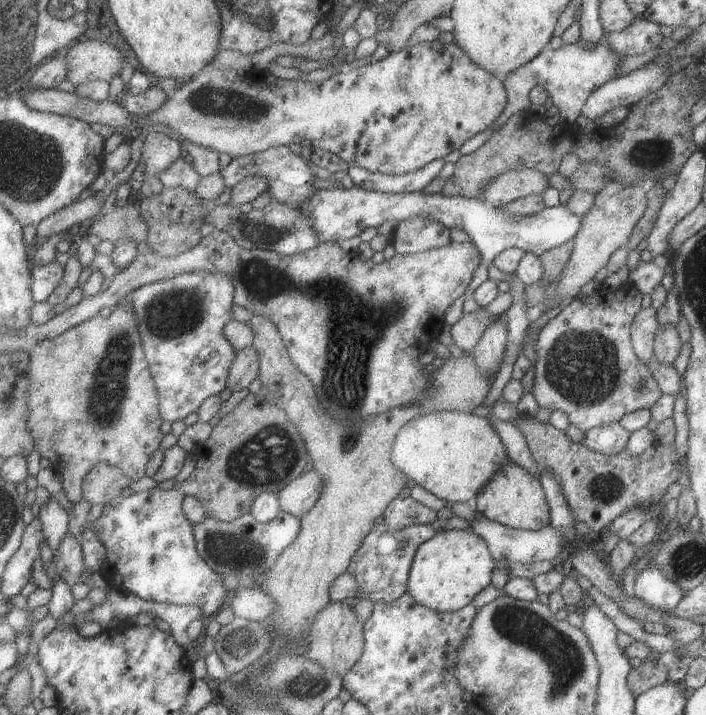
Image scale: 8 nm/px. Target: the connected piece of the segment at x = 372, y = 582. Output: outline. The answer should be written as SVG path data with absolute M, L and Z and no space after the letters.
M377 524L365 537L364 543L353 557L348 572L359 583L358 600L373 603L392 603L409 591L408 582L417 549L439 532L439 524L413 525L403 530L393 530L388 524Z

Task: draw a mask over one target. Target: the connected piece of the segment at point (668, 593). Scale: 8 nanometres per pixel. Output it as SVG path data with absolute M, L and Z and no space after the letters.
M650 562L643 568L642 572L634 578L634 596L641 599L648 607L654 608L662 613L671 612L678 600L685 594L672 579L664 578L657 567Z

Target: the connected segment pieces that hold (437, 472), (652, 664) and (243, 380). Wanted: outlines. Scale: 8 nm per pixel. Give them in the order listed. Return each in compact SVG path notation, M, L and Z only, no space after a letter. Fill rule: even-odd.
M443 411L426 414L412 420L396 438L392 459L417 484L450 503L475 502L475 498L496 478L496 474L511 460L508 448L490 418L465 411Z
M655 659L642 661L637 668L631 669L626 676L628 691L634 698L643 691L667 681L668 667L657 664Z
M254 346L238 351L229 375L228 388L231 391L248 389L253 381L260 378L261 364L260 354Z

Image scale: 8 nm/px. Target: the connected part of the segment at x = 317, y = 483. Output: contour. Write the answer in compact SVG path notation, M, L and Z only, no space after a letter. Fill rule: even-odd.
M310 468L288 487L279 493L283 510L302 518L321 498L324 489L323 477L315 469Z

